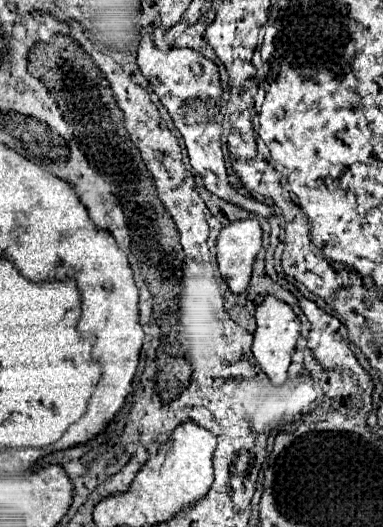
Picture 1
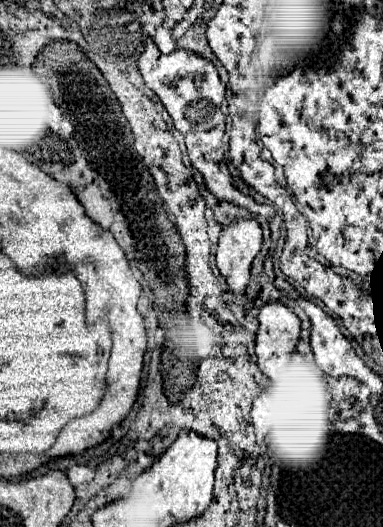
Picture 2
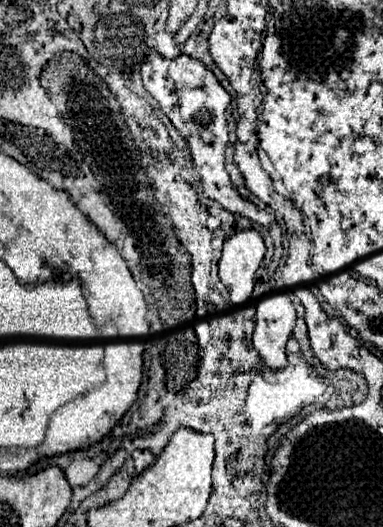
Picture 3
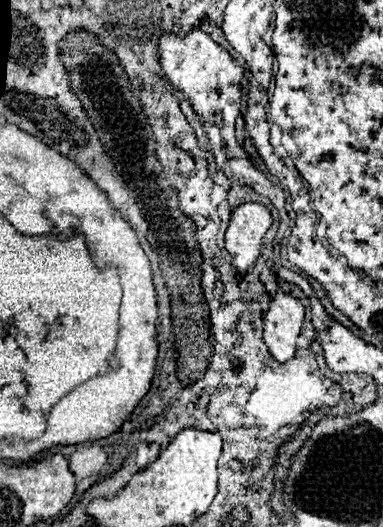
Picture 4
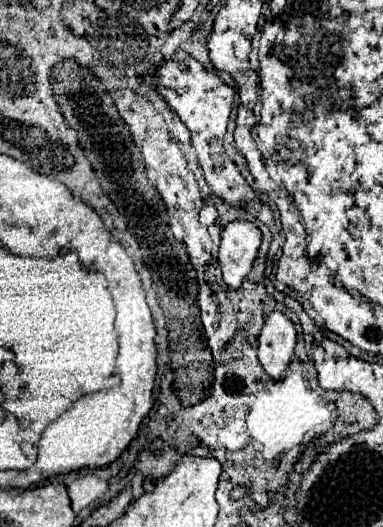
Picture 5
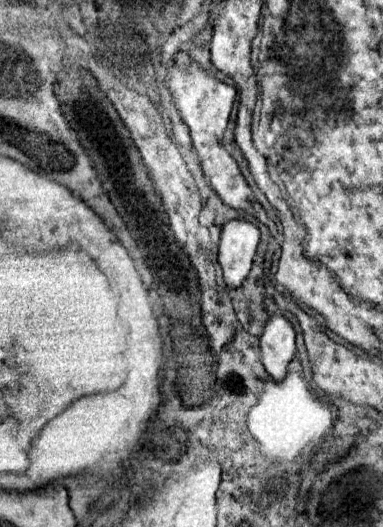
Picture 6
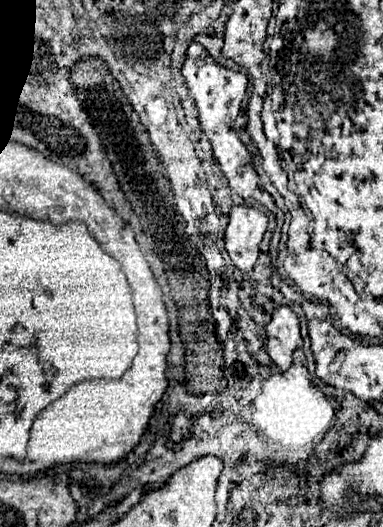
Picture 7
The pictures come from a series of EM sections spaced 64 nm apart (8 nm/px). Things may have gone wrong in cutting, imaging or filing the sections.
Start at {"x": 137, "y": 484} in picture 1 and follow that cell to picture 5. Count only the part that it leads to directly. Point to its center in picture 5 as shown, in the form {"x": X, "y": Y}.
{"x": 173, "y": 519}

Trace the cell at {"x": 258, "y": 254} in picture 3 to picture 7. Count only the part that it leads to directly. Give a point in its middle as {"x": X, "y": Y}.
{"x": 246, "y": 226}

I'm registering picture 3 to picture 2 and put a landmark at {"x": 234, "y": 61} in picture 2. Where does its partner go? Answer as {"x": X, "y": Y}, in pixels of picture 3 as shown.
{"x": 236, "y": 68}

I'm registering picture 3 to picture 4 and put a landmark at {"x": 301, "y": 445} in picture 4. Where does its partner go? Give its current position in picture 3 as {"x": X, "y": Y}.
{"x": 295, "y": 450}

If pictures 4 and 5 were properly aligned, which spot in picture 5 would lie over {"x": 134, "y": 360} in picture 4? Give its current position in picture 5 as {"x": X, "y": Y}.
{"x": 129, "y": 382}

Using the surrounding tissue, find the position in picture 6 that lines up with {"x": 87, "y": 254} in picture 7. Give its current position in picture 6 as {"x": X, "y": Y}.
{"x": 80, "y": 270}

